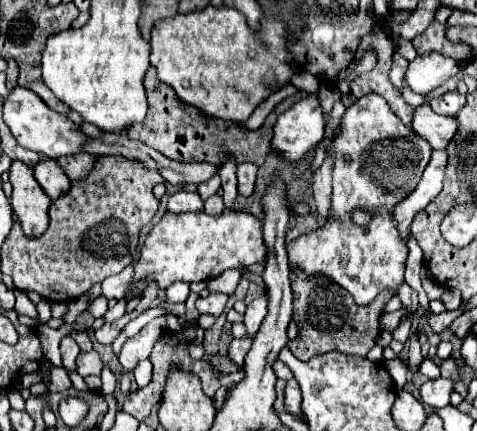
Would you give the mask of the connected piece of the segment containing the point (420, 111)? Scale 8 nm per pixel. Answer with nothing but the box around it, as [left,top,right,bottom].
[411,96,457,150]

